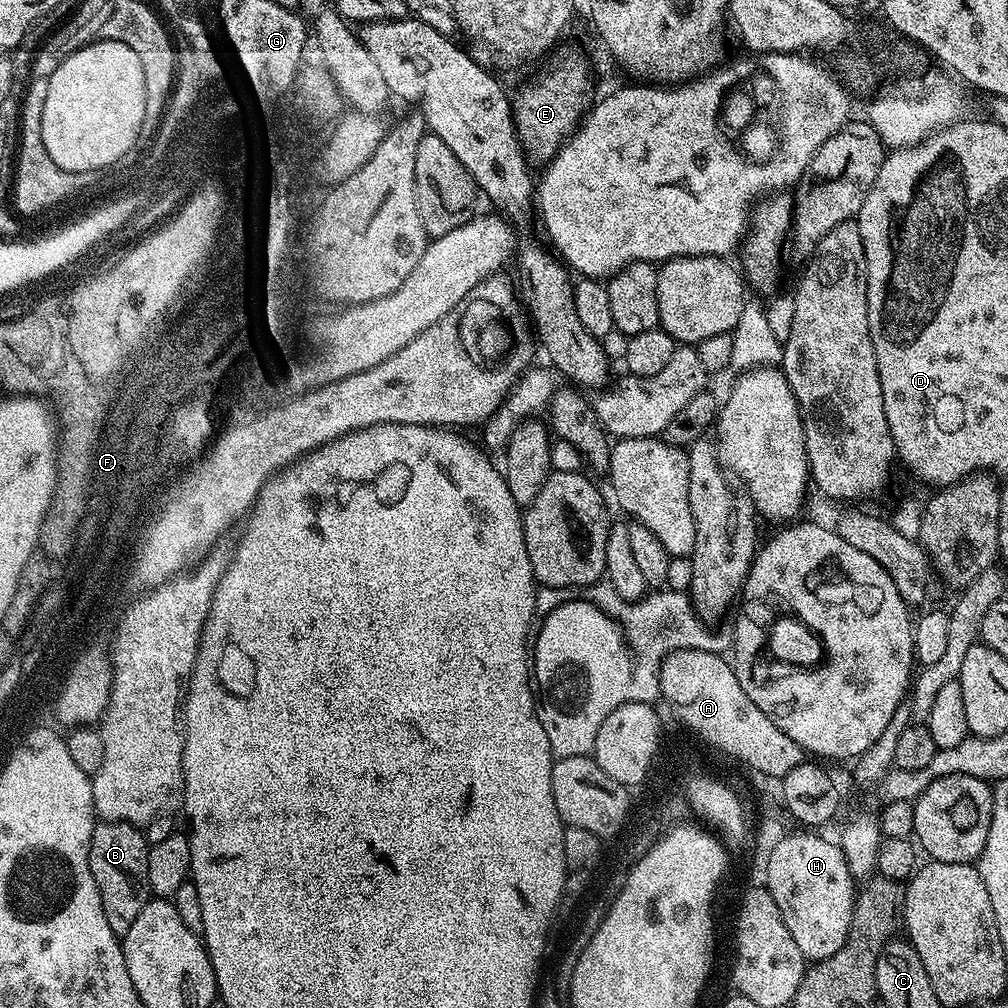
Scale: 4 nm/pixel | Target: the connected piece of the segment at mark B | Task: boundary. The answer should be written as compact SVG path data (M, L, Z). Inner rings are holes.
M105 820L97 823L92 830L88 847L90 874L94 874L106 922L110 930L114 930L114 934L121 938L127 934L130 926L134 926L138 914L142 914L142 906L146 906L150 899L152 887L148 877L149 847L148 839L135 824Z

